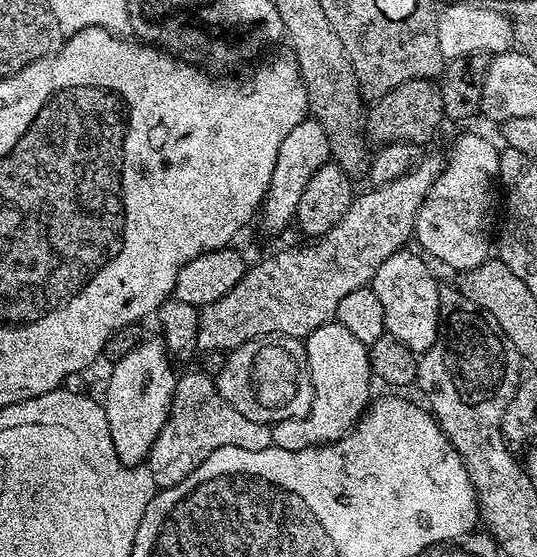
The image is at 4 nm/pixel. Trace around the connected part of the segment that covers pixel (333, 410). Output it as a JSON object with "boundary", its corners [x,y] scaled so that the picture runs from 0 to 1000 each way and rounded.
{"boundary":[[[620,576],[585,591],[585,598],[572,603],[570,621],[574,659],[581,664],[585,684],[585,720],[568,752],[505,761],[507,792],[518,806],[561,810],[622,794],[635,781],[648,779],[689,722],[685,693],[696,688],[696,675],[685,654],[685,625],[667,612],[667,605],[659,605],[659,598],[637,591],[633,580]]]}

